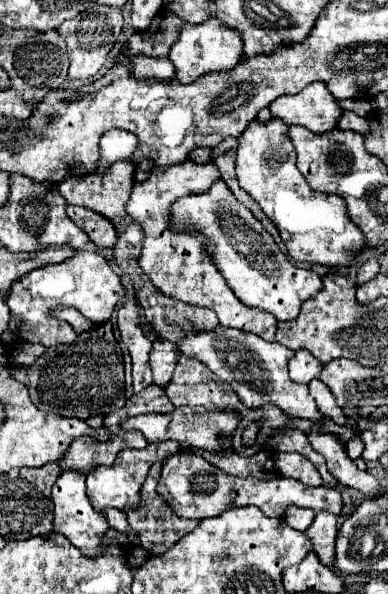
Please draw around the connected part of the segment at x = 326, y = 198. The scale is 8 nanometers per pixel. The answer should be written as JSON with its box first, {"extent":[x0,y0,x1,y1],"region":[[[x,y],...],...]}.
{"extent":[237,119,365,269],"region":[[[271,119],[267,125],[253,121],[239,137],[237,181],[275,223],[279,235],[295,261],[319,263],[329,269],[351,267],[365,247],[365,233],[347,215],[341,195],[317,193],[309,187],[295,165],[295,149],[287,137],[287,125]]]}

